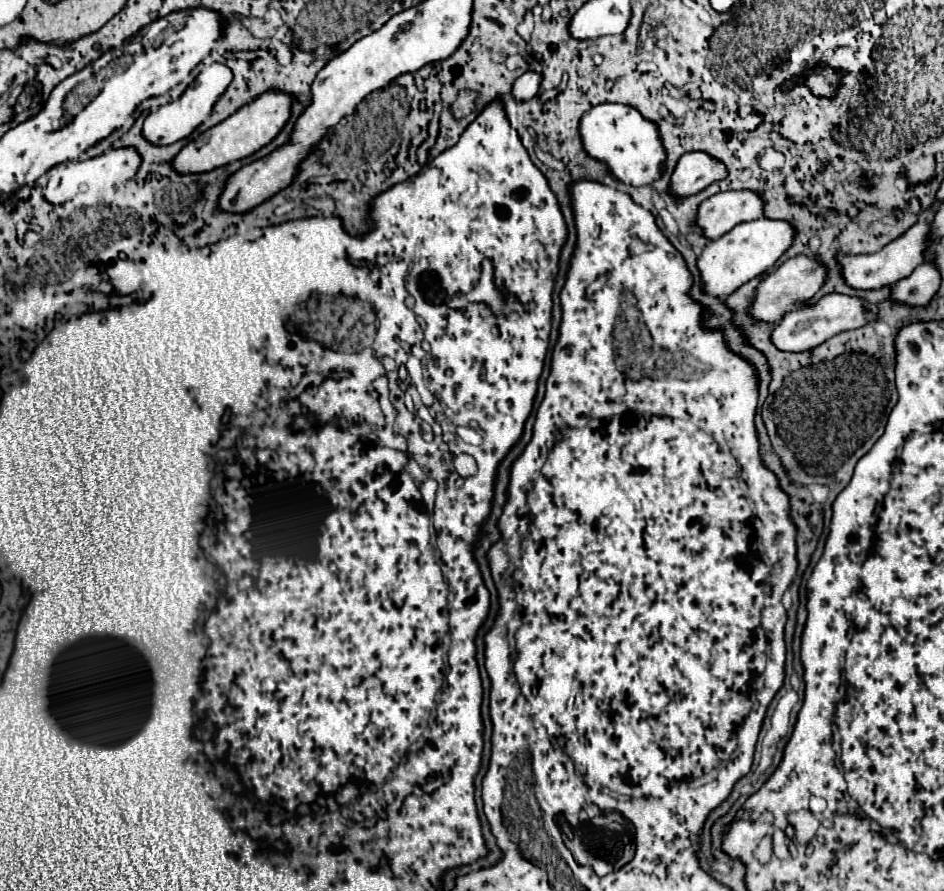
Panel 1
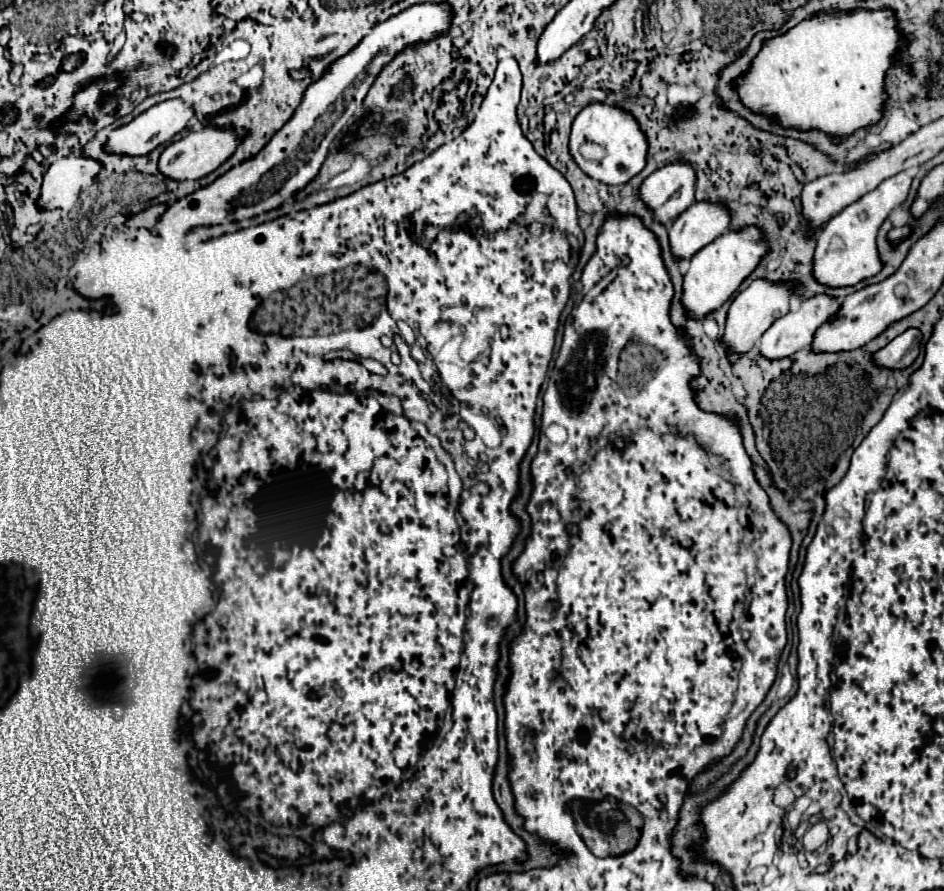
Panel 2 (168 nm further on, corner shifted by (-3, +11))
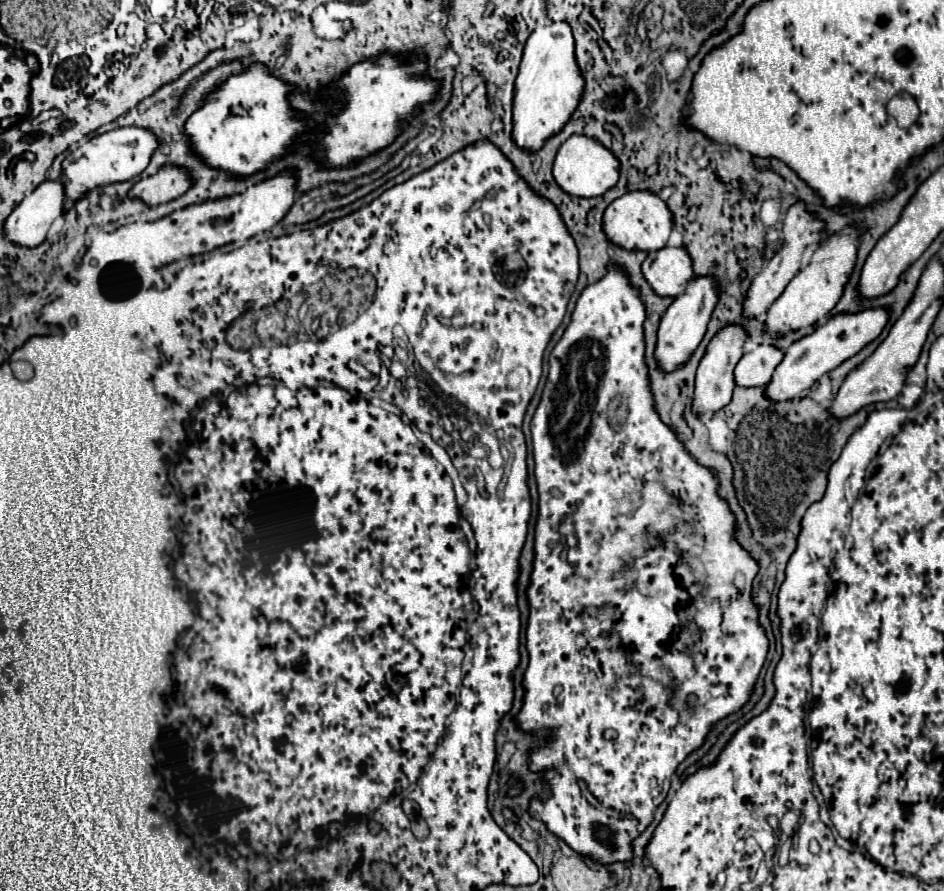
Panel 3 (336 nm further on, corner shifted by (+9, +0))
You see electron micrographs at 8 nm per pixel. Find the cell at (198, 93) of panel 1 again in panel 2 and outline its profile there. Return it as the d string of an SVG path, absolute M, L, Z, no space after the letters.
M182 98L164 100L160 104L154 104L150 110L142 112L140 116L136 116L130 124L112 130L108 134L106 150L108 152L116 152L116 154L128 154L128 156L150 154L156 146L168 142L174 134L178 134L180 130L184 130L188 126L188 122L192 120L192 116L194 116L194 108L186 100L182 100Z

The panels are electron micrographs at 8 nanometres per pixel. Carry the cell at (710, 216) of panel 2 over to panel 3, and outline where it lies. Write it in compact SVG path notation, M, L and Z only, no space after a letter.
M664 247L650 251L642 263L642 275L660 297L678 297L684 283L692 279L692 259L684 255L684 247Z

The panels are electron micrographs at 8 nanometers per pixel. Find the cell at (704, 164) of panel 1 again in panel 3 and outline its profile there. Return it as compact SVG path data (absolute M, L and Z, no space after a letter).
M630 191L612 201L602 217L602 231L612 245L630 251L658 251L666 247L672 231L672 213L668 205L652 191Z

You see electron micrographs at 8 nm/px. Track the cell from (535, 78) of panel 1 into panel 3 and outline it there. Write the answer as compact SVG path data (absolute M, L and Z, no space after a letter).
M548 23L532 31L524 45L518 77L514 81L512 107L512 139L524 151L538 151L544 143L558 135L584 93L584 77L574 55L574 37L568 23Z

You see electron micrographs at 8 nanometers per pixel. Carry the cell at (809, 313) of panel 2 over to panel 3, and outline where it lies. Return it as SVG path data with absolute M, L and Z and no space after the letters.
M754 345L746 349L734 369L734 383L738 387L764 387L782 359L782 351L772 345Z

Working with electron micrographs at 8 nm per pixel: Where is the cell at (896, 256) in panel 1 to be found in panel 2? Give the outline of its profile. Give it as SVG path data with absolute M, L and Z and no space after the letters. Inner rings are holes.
M900 172L882 184L882 192L868 194L854 204L846 206L842 212L830 218L830 222L822 228L816 242L816 254L814 254L814 276L818 282L828 286L854 286L860 280L876 276L884 262L880 260L878 248L876 248L876 232L884 218L890 214L890 210L902 206L902 202L908 196L910 188L910 176L906 172ZM852 214L856 214L852 218ZM854 220L854 224L852 224Z

